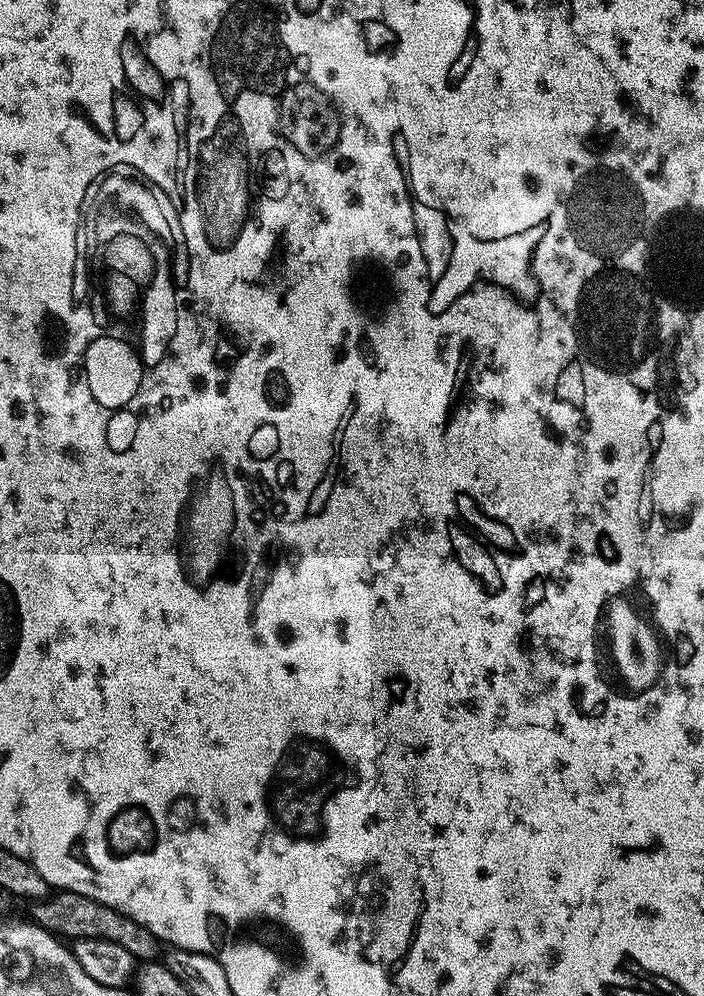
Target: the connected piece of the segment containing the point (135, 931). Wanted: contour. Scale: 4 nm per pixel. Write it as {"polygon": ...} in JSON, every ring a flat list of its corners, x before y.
{"polygon":[[63,890,53,891,42,900,31,905,31,923,42,926,53,936,67,938,75,942,80,938,98,938,102,942,114,942,122,946,122,950,130,950,130,954,137,962,152,962,157,959,156,951,162,948,161,941,157,940,146,926,138,926,134,918,126,918,118,910,106,906,102,902,94,902,94,898,86,898,82,894,74,894]]}

